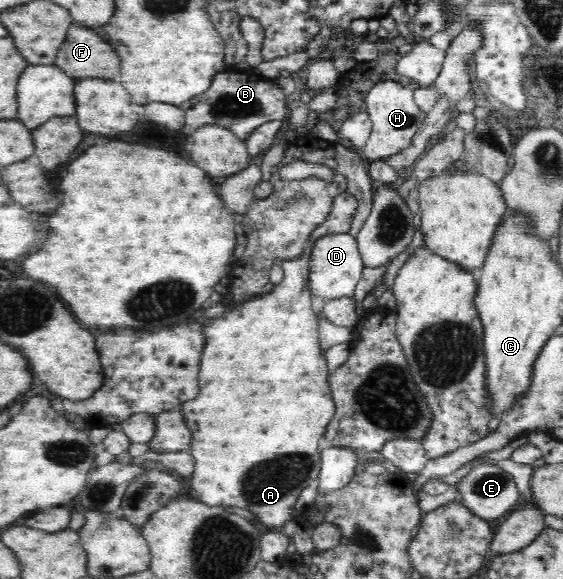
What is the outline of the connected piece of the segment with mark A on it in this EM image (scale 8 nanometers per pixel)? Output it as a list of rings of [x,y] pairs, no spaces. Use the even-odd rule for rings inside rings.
[[[350,193],[334,197],[326,220],[312,232],[305,252],[281,267],[284,280],[272,292],[248,297],[242,304],[226,310],[204,328],[206,346],[198,372],[198,396],[185,400],[181,406],[183,419],[192,430],[188,451],[193,456],[193,467],[187,476],[189,493],[206,505],[230,506],[236,511],[257,518],[268,527],[284,526],[292,520],[292,512],[300,492],[308,486],[316,488],[319,480],[320,453],[318,440],[324,434],[328,420],[335,413],[331,388],[326,382],[327,361],[320,340],[314,303],[309,290],[309,248],[317,237],[328,233],[349,232],[358,208],[358,200]],[[250,470],[258,470],[250,476]]]

